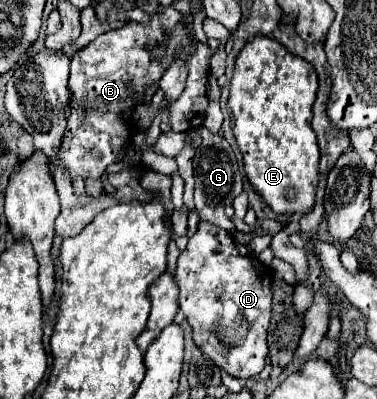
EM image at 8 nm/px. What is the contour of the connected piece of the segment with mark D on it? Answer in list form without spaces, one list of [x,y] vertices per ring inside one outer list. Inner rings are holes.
[[[201,222],[197,232],[189,238],[187,248],[181,252],[173,278],[179,286],[179,306],[193,326],[193,340],[197,348],[233,378],[247,380],[257,376],[263,370],[269,352],[267,330],[271,320],[271,270],[253,256],[239,256],[235,240],[227,230]]]

